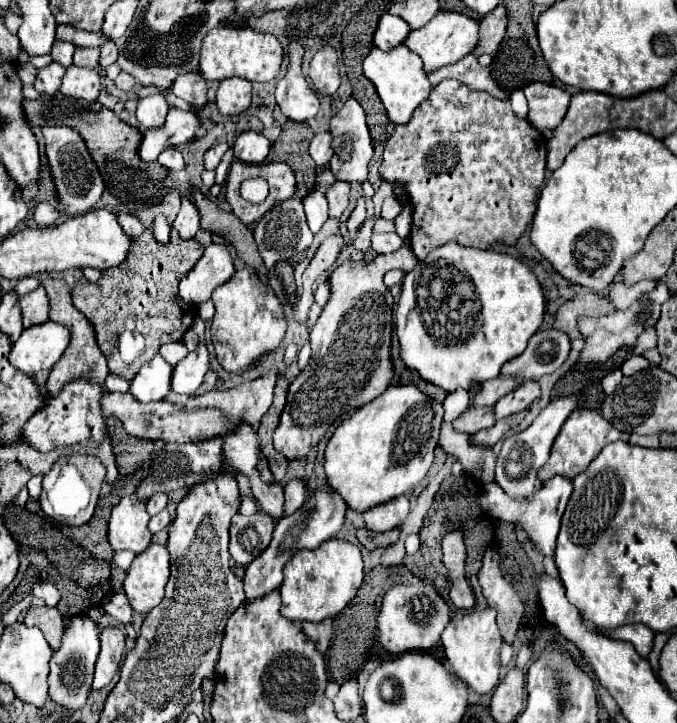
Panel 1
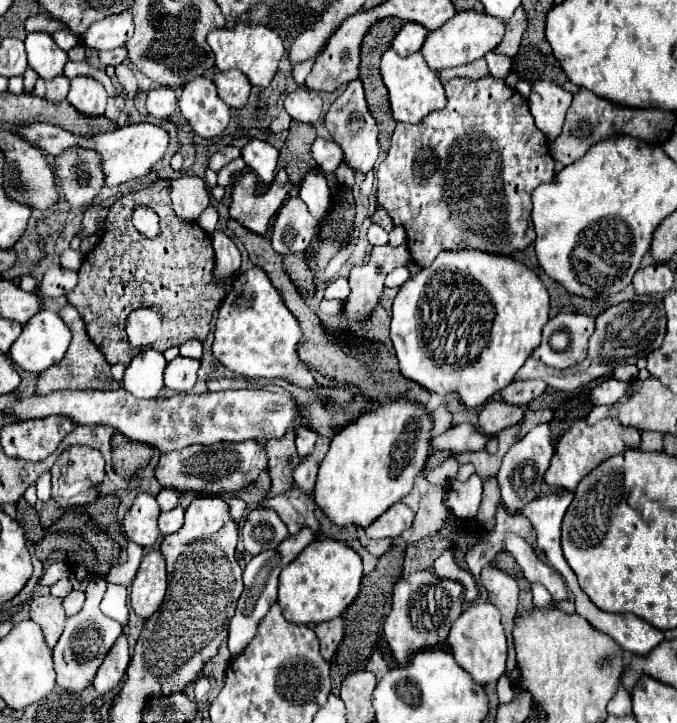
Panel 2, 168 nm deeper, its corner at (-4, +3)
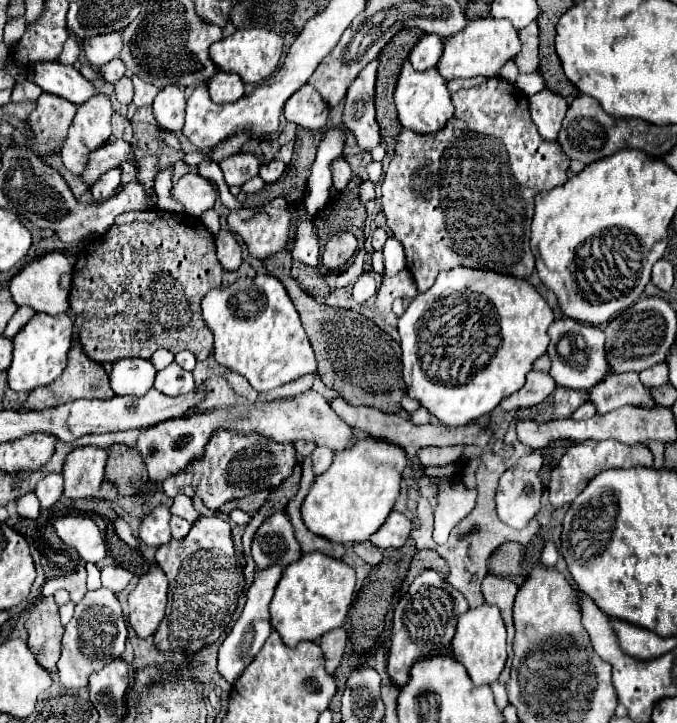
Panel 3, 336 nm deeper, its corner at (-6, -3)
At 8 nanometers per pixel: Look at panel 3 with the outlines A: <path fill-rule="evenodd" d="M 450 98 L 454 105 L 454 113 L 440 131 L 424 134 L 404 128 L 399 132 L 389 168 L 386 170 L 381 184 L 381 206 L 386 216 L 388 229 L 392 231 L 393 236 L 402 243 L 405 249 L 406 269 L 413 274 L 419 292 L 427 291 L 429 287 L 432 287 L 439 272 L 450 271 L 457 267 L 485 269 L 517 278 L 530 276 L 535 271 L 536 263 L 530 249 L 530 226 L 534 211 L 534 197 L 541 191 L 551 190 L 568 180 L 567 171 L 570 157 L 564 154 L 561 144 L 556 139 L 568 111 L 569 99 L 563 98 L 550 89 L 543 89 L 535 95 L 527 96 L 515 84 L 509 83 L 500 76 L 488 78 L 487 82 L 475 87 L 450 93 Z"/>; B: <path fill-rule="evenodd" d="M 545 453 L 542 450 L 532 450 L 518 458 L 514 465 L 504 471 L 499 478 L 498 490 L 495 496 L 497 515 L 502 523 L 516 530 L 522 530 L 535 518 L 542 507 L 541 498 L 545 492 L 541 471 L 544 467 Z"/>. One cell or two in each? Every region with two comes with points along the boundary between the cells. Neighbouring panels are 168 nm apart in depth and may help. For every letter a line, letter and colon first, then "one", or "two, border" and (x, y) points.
A: two, border (528, 96), (527, 105), (530, 119), (538, 133), (547, 140), (555, 140)
B: one

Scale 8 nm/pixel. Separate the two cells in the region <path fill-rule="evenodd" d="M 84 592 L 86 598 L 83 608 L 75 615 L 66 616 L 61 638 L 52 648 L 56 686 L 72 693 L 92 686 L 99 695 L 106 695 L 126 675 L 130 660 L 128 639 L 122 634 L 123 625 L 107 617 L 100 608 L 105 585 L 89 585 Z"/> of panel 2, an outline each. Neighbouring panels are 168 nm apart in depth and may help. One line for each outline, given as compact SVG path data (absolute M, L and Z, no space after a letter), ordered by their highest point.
M89 585L84 592L86 598L83 608L75 615L66 616L61 638L55 648L52 648L56 686L72 693L84 691L87 687L92 686L95 673L107 653L113 648L117 638L123 633L123 625L115 619L107 617L100 608L105 585Z
M120 635L113 648L101 663L100 668L95 673L92 687L99 695L109 694L111 690L119 685L123 676L126 675L127 666L129 666L130 651L128 649L127 636Z

